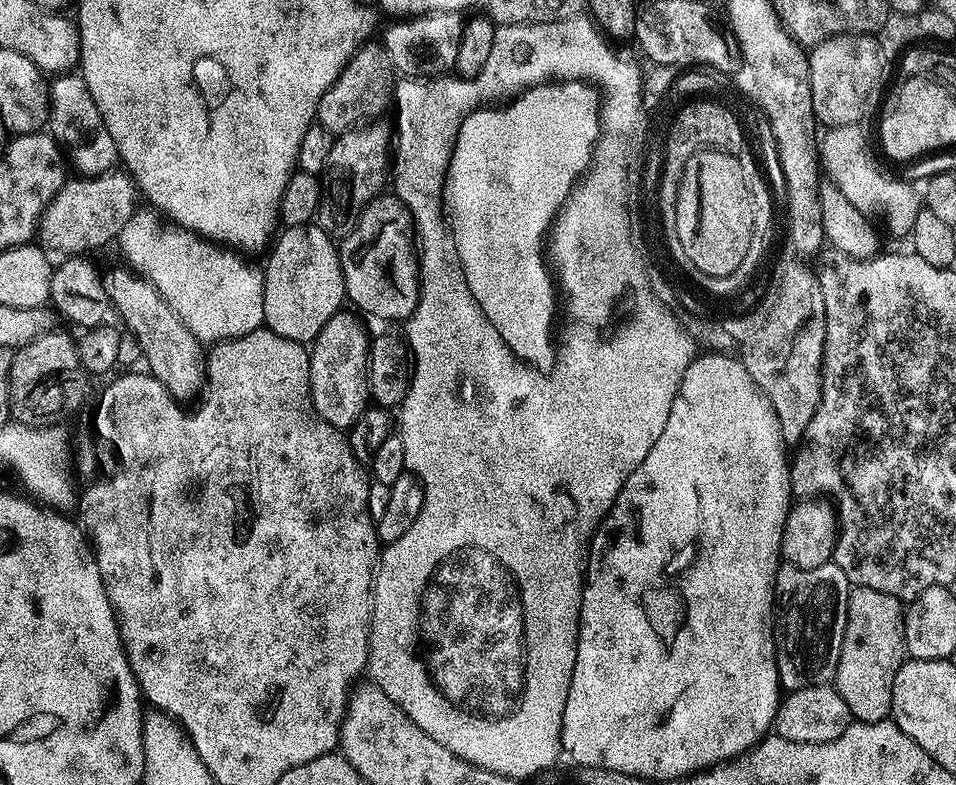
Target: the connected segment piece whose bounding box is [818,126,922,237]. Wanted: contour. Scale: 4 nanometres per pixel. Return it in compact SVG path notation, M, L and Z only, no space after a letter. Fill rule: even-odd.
M849 126L835 131L825 131L819 141L822 168L827 179L836 185L842 194L858 211L869 218L881 216L884 224L896 236L907 237L914 226L914 218L922 211L922 200L910 185L904 180L895 180L887 176L876 165L872 152L866 145L860 144L859 127Z

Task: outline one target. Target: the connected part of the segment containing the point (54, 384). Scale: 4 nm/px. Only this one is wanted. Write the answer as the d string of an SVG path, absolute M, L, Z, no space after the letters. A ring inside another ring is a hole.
M53 330L34 338L12 354L8 379L8 410L17 424L56 426L63 416L76 412L88 392L89 373L80 365L76 340L61 330Z

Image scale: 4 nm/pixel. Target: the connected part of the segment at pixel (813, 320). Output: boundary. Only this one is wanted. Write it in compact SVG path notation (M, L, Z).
M807 263L788 272L780 304L772 312L772 320L760 328L760 336L752 340L745 364L750 378L770 398L774 414L778 414L778 430L782 430L785 445L799 445L810 418L820 405L820 364L824 361L826 338L826 302L815 271Z

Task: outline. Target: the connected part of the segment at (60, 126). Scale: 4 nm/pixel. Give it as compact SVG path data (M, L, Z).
M79 74L57 75L51 81L50 91L52 108L48 112L46 128L66 153L67 163L71 167L73 164L84 178L113 171L120 155L114 146L114 138L110 138L110 130L106 130L102 122L102 114L98 114L98 106L94 106L94 98L90 98L84 77Z

